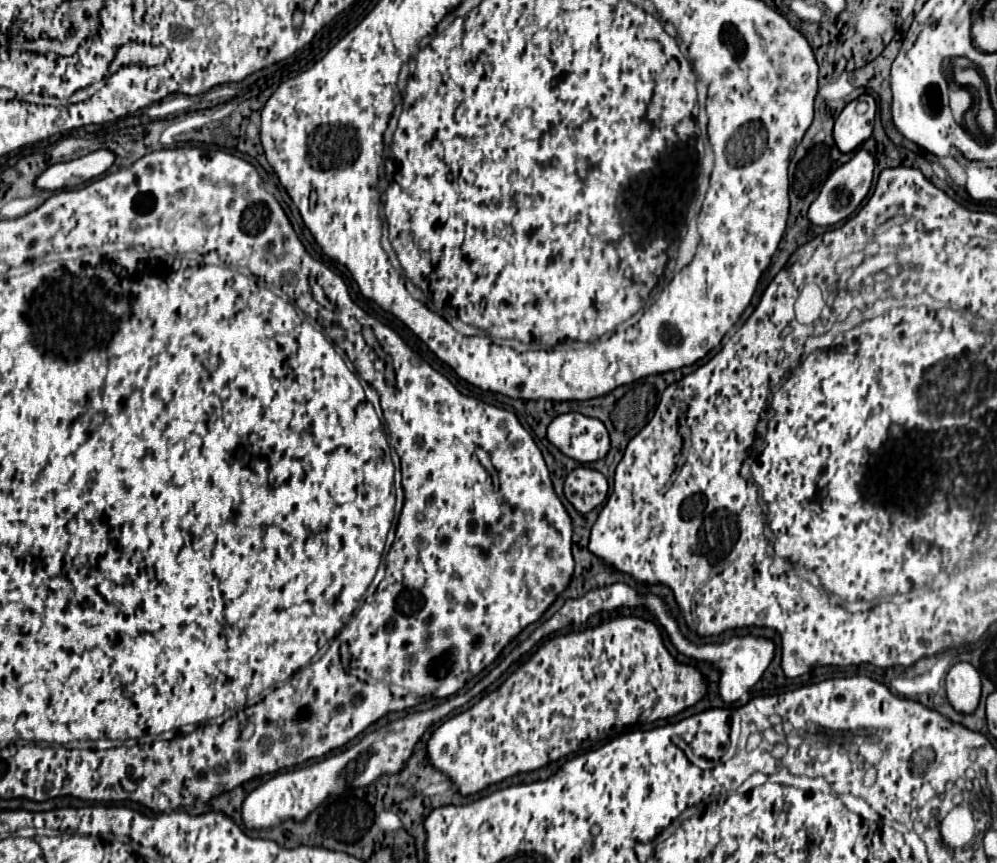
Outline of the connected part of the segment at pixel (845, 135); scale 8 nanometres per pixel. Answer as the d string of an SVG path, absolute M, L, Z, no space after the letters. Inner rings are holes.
M861 95L859 99L851 101L841 115L835 121L835 143L843 153L851 153L857 151L869 137L873 131L873 119L875 119L875 99L871 95ZM865 101L869 103L869 109L865 113L857 113L857 105Z

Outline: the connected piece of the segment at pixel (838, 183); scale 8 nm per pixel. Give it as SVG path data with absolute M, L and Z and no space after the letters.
M859 149L851 161L847 161L845 165L841 165L827 181L825 185L821 187L821 193L819 197L811 203L809 211L807 211L807 217L813 225L823 225L823 227L829 227L829 225L835 225L847 217L853 215L853 211L859 207L859 203L867 197L869 193L869 187L871 187L871 181L873 181L873 167L875 167L875 161L873 157L865 151L865 149Z

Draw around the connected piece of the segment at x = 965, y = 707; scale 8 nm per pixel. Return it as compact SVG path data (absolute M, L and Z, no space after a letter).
M957 663L947 675L947 699L957 713L971 715L981 699L981 677L971 663Z

